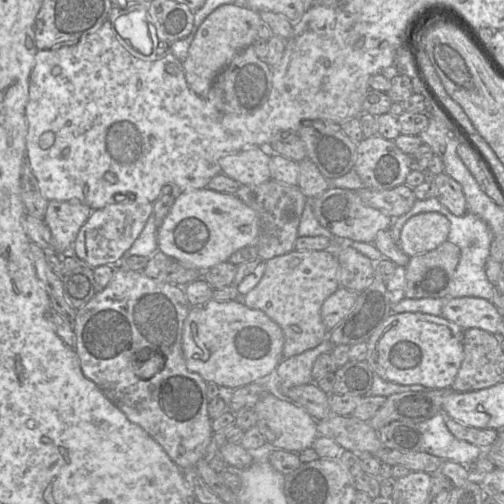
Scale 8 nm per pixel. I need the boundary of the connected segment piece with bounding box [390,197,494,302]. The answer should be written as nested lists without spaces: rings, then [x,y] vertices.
[[[436,197],[427,200],[417,200],[410,211],[393,219],[390,227],[393,242],[399,246],[400,234],[404,224],[413,216],[425,212],[438,212],[450,221],[450,232],[447,241],[460,248],[460,261],[450,282],[448,297],[477,297],[493,302],[493,288],[487,278],[485,265],[490,257],[490,245],[494,234],[487,223],[477,215],[467,213],[464,216],[455,216]]]

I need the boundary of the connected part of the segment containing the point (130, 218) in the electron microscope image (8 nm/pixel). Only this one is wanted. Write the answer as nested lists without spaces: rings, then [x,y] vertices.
[[[126,199],[122,202],[114,202],[101,209],[93,210],[78,232],[71,250],[73,256],[83,260],[93,269],[101,265],[116,266],[115,264],[124,258],[128,249],[140,235],[152,212],[153,203],[147,199]]]

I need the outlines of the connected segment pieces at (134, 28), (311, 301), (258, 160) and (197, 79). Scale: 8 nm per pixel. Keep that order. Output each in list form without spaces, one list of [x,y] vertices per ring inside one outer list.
[[[137,9],[120,16],[114,22],[115,31],[137,52],[148,56],[152,53],[152,40],[148,34],[147,10]]]
[[[327,250],[297,251],[266,261],[265,272],[259,283],[244,296],[244,304],[263,311],[276,322],[284,334],[283,358],[299,355],[328,339],[329,332],[321,319],[321,307],[340,284],[339,263]]]
[[[245,147],[220,159],[221,173],[242,185],[258,185],[271,179],[271,153],[266,147]]]
[[[235,4],[222,5],[206,17],[199,26],[189,47],[187,58],[183,62],[187,84],[195,94],[207,99],[211,85],[218,74],[238,52],[252,45],[257,39],[261,21],[258,12]]]

